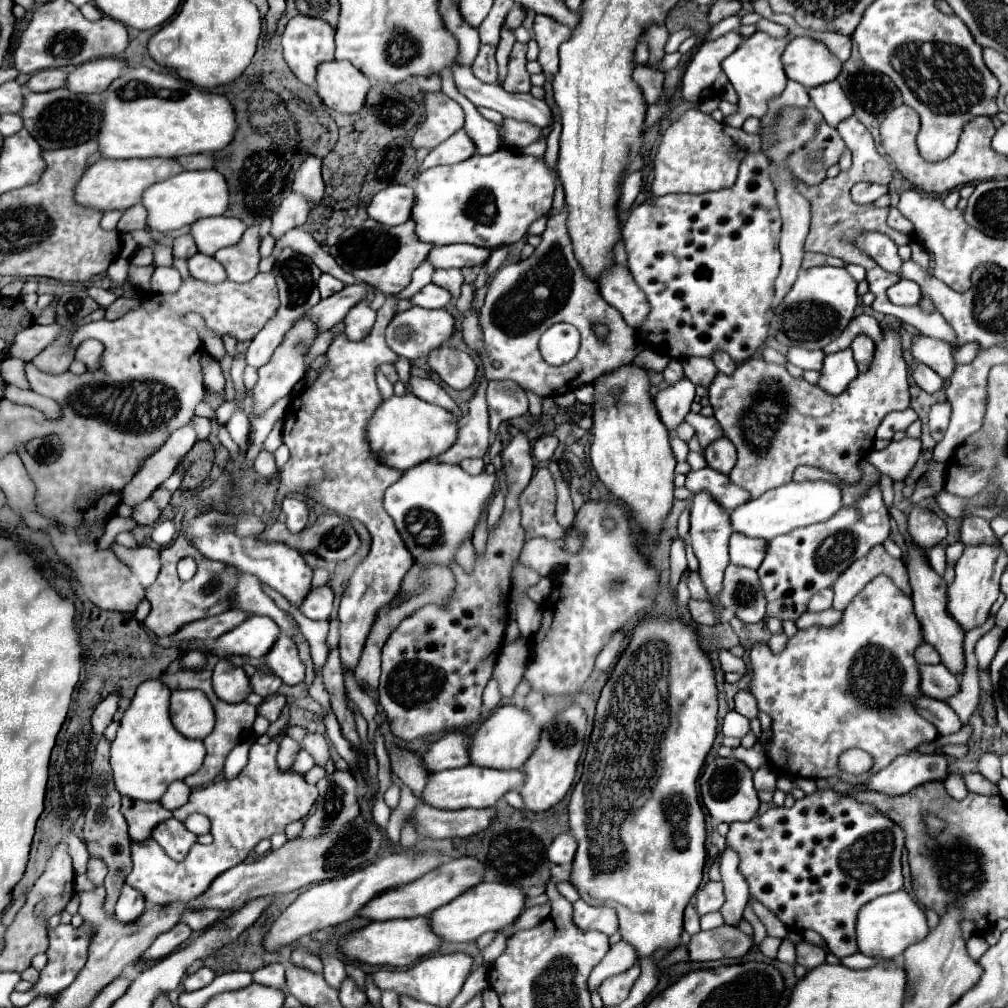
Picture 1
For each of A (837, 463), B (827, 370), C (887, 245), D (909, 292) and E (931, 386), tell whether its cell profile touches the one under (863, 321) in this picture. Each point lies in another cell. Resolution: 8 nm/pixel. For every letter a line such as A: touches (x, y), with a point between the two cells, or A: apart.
A: touches (883, 336)
B: touches (838, 351)
C: apart
D: apart
E: apart

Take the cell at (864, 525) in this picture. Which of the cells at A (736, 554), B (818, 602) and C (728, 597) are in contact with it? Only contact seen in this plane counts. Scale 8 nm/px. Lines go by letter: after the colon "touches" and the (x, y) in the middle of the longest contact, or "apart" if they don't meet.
A: touches (764, 556)
B: touches (814, 595)
C: touches (763, 593)

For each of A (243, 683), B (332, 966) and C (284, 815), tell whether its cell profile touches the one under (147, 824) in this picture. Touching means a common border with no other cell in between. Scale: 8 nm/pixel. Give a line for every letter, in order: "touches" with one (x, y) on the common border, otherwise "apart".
A: apart
B: apart
C: touches (140, 840)

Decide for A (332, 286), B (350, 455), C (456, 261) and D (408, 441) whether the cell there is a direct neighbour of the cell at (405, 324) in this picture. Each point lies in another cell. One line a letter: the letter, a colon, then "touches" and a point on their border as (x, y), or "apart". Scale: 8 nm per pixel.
A: apart
B: touches (385, 338)
C: apart
D: apart

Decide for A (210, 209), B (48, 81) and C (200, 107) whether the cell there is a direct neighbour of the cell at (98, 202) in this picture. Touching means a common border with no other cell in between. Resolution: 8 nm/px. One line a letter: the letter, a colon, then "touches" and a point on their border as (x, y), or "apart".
A: touches (159, 181)
B: apart
C: touches (137, 157)

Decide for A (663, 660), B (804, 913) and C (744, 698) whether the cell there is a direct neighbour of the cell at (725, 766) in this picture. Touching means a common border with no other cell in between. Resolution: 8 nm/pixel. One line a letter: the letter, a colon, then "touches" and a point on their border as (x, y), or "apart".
A: touches (698, 789)
B: touches (744, 821)
C: apart

